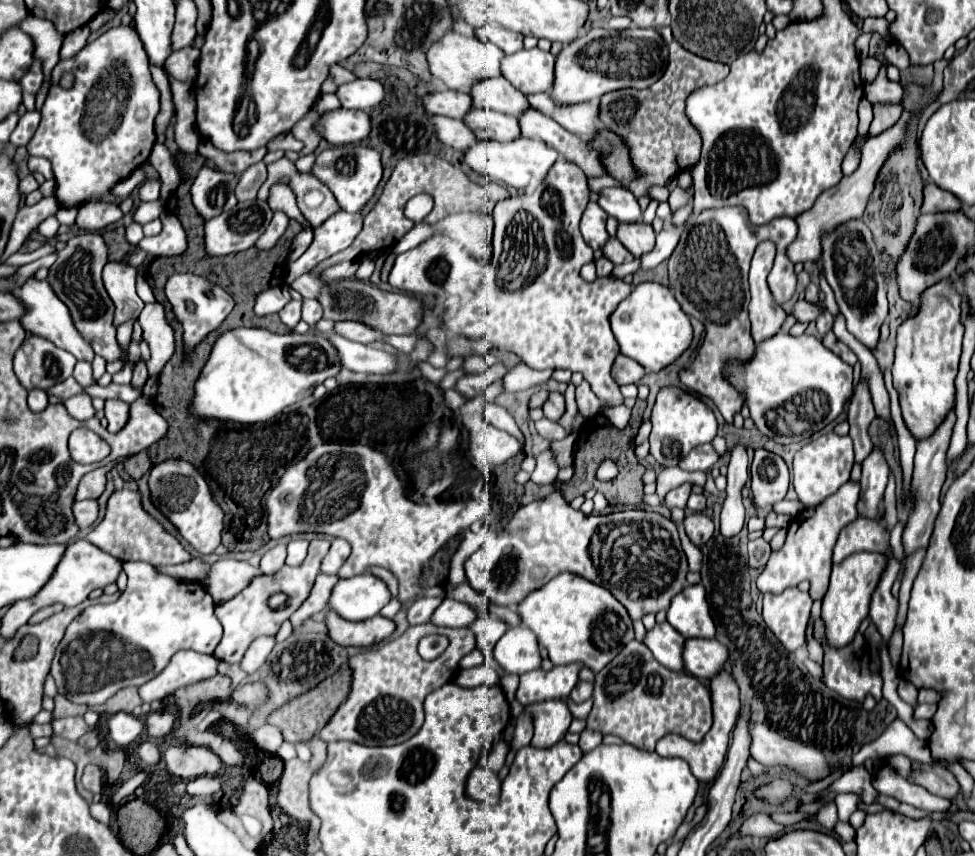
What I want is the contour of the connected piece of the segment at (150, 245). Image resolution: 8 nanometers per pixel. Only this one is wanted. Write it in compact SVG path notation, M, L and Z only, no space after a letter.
M164 210L160 216L164 228L158 236L150 236L150 238L142 238L140 240L140 248L152 256L178 256L186 250L186 232L180 224L180 220Z

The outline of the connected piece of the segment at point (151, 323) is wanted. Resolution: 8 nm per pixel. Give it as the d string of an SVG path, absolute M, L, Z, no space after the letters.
M158 302L146 304L140 318L138 318L138 322L142 326L144 340L150 346L152 358L148 362L148 372L150 372L150 376L154 376L162 370L162 366L174 354L174 330L166 322L164 308Z

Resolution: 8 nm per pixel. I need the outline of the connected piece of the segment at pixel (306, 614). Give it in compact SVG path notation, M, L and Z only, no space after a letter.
M320 574L308 600L290 616L290 622L292 622L292 628L298 628L304 624L304 620L308 620L312 614L316 612L322 612L326 610L328 606L328 600L330 600L330 592L332 588L338 584L338 576L328 576L328 574Z

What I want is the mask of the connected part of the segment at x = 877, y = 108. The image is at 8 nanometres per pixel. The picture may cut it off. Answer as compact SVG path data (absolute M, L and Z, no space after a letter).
M902 100L898 104L882 104L882 102L876 102L872 106L874 110L874 120L870 124L870 136L876 136L880 132L884 132L886 128L890 128L892 124L898 122L904 106L902 106Z

